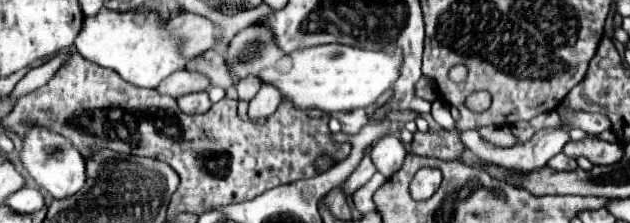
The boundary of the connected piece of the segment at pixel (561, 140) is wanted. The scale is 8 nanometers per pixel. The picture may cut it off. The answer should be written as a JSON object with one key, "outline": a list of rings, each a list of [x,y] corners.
{"outline":[[[562,120],[560,126],[556,126],[556,128],[544,128],[544,130],[536,132],[528,142],[518,144],[518,146],[514,146],[514,148],[496,146],[496,144],[484,140],[478,132],[464,132],[464,134],[462,134],[462,140],[464,140],[466,148],[470,148],[470,150],[472,150],[480,160],[484,160],[484,162],[494,162],[494,164],[498,164],[498,166],[502,166],[502,168],[534,170],[534,168],[538,168],[538,166],[544,168],[552,156],[556,156],[558,152],[562,152],[562,148],[570,142],[570,130],[572,130],[572,126]]]}

